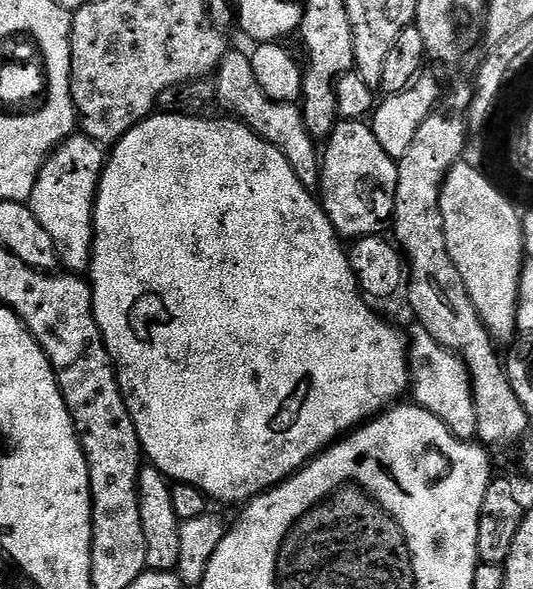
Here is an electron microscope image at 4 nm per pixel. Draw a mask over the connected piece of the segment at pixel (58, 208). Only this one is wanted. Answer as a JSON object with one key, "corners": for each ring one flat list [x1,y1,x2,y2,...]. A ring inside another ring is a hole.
{"corners":[[74,134,45,162,28,200,39,224,52,236,60,265,78,276,86,275,92,267,94,204,106,161,104,149,98,143,85,135]]}

